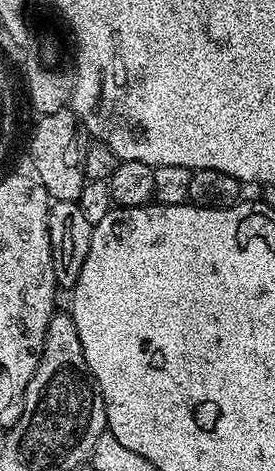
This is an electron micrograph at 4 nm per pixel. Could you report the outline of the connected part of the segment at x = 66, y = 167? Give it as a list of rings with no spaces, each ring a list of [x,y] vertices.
[[[70,108],[45,114],[30,130],[29,146],[35,154],[35,164],[31,167],[34,176],[45,187],[51,201],[78,201],[83,184],[86,183],[85,151],[89,144],[86,127],[79,122],[79,117]]]

